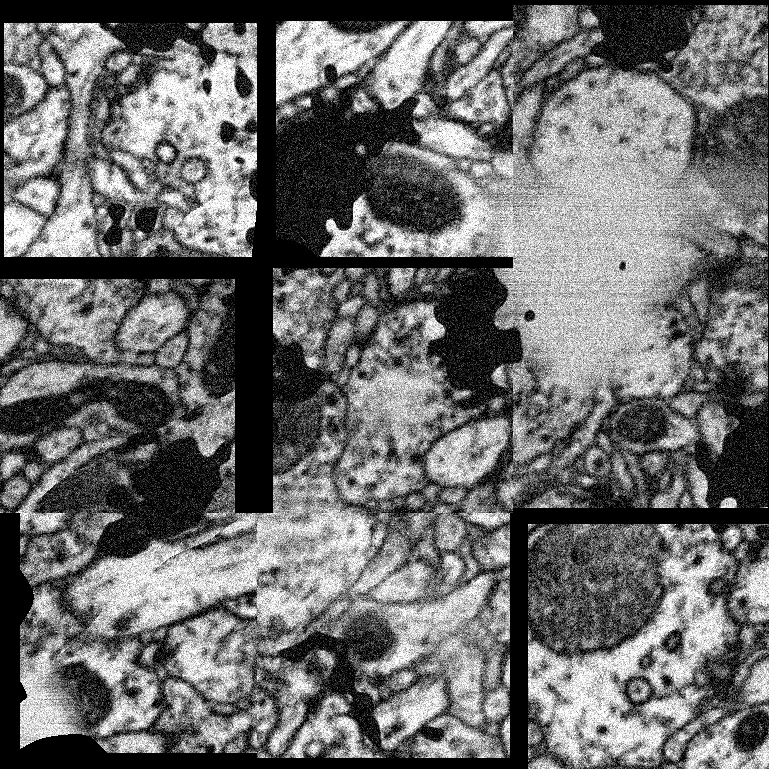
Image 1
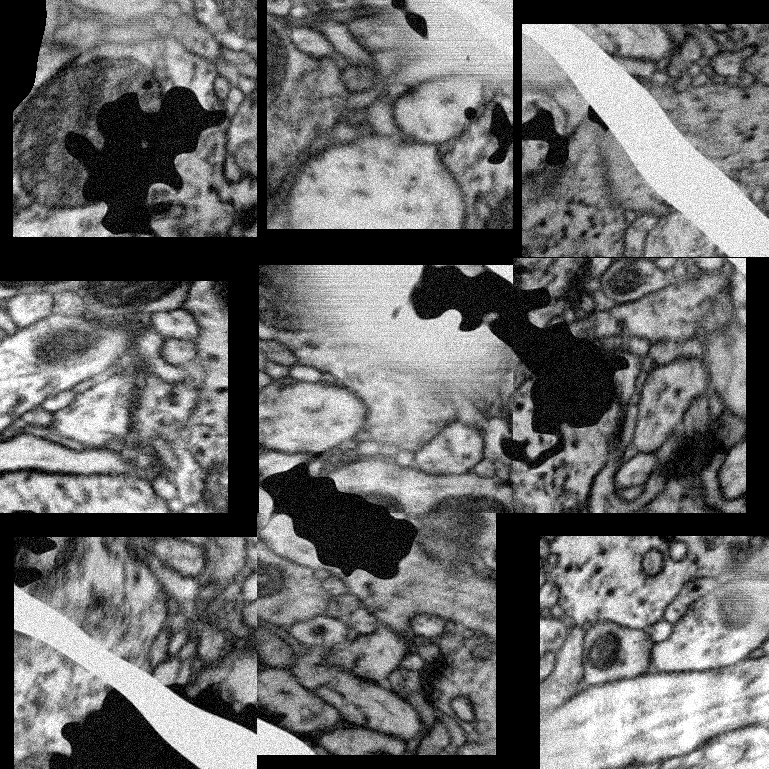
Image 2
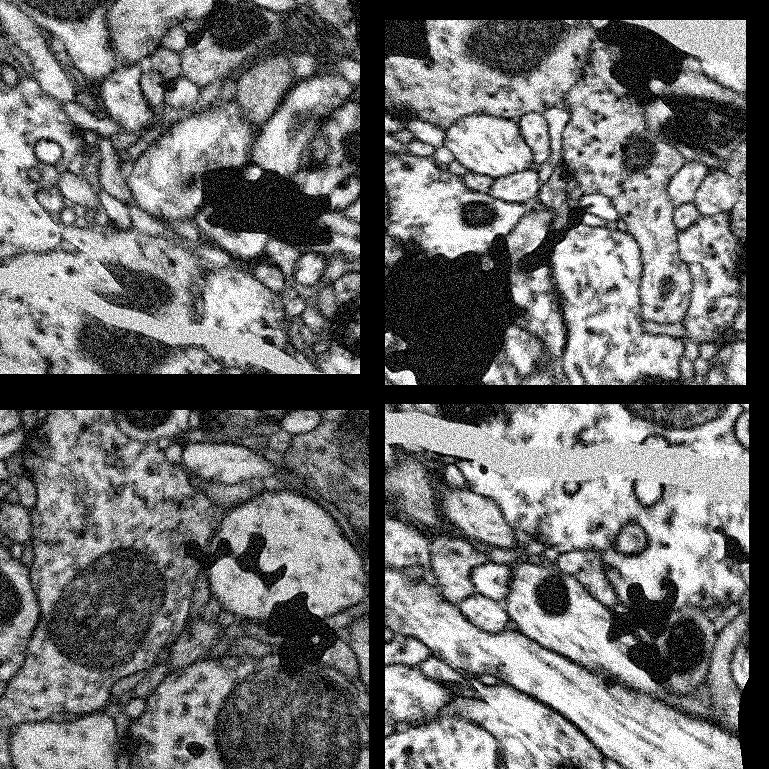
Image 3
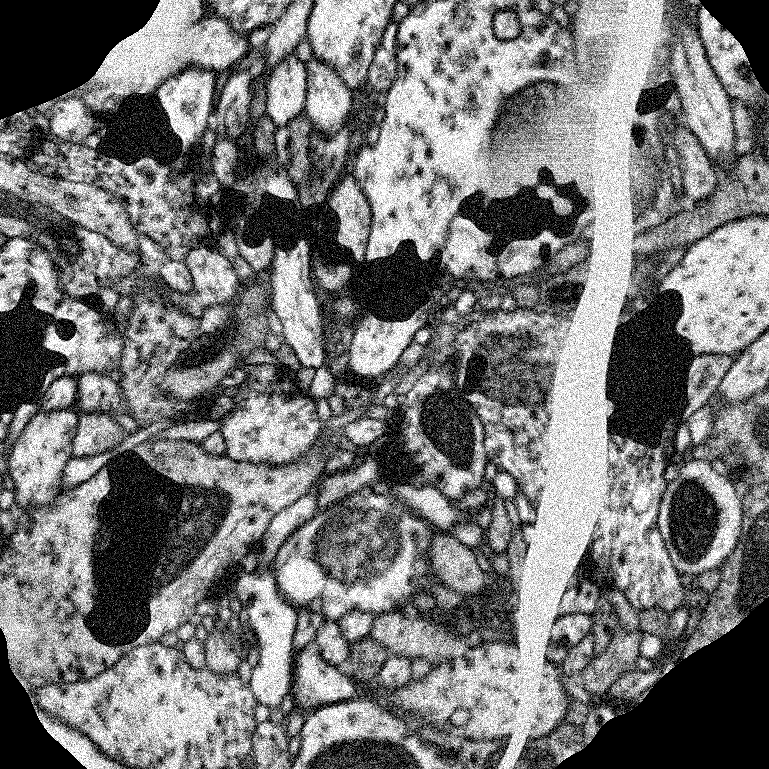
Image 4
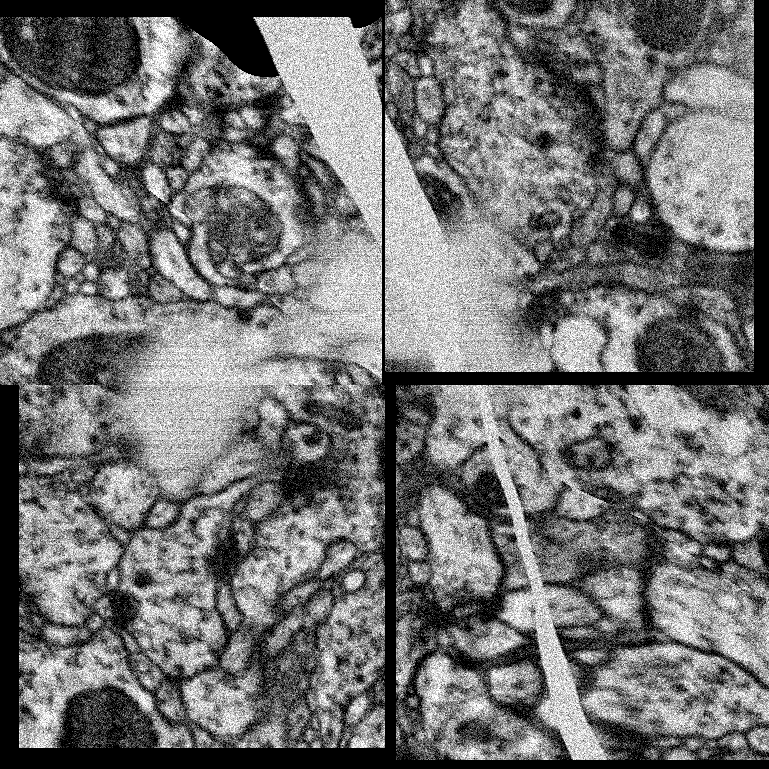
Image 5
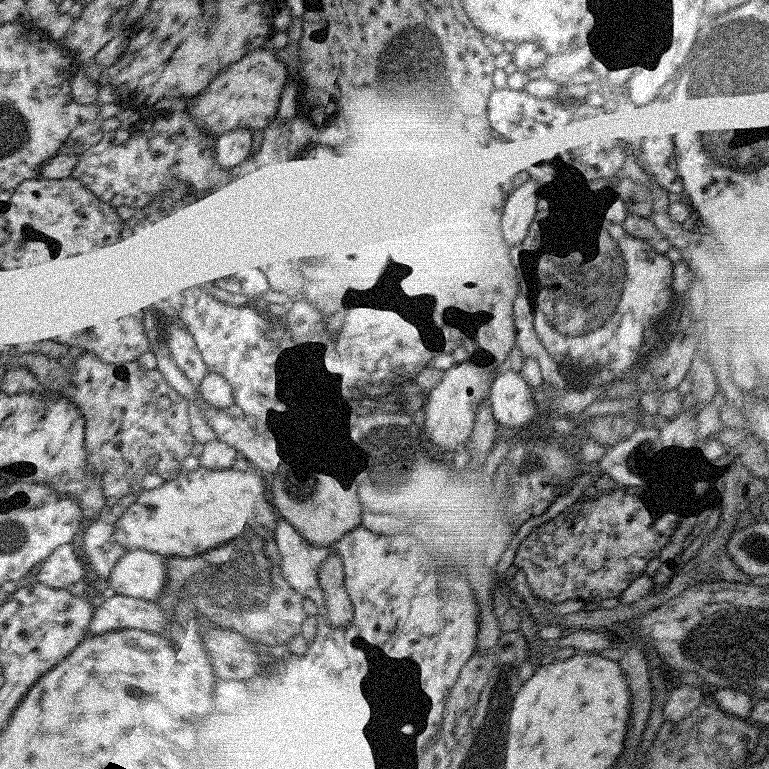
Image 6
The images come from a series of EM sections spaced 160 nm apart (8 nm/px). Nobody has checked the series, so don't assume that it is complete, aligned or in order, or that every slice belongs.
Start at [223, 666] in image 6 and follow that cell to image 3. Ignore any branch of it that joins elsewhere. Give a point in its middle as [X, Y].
[587, 565]

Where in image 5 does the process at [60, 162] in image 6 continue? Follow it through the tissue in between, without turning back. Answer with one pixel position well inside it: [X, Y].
[170, 700]

